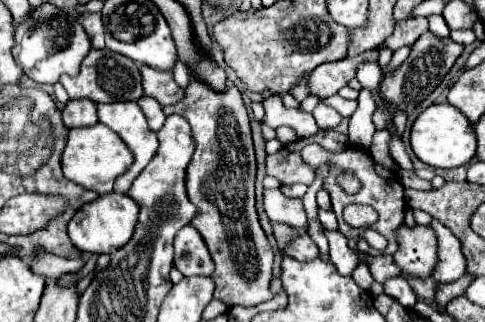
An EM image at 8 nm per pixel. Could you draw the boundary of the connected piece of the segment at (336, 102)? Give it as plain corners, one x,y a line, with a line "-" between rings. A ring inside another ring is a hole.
332,95
332,97
328,97
328,99
324,99
324,101
320,101
320,103
324,103
324,105
330,105
330,107
334,107
340,115
344,115
344,117
350,117
354,111
356,111
356,101
348,101
348,99
342,99
340,95

